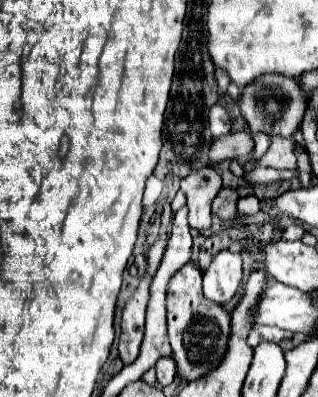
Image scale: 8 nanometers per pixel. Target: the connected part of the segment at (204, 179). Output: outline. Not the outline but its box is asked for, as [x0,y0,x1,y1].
[180,168,222,232]

